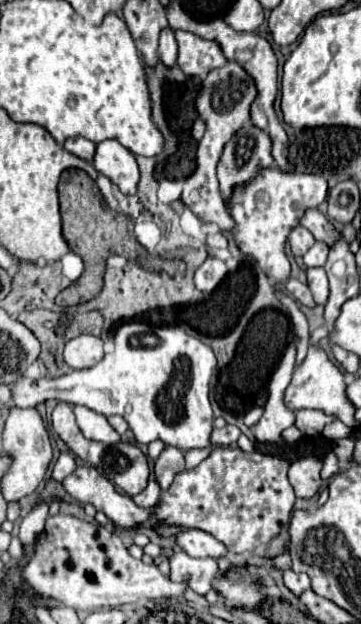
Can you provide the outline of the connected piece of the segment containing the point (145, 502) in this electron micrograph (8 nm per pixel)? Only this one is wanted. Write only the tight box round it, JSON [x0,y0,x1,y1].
[133,479,161,509]

